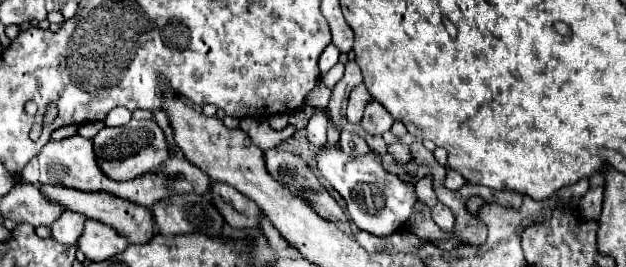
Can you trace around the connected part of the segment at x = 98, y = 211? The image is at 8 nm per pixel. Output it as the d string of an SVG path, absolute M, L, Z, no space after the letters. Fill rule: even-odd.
M40 186L40 192L48 200L52 200L56 204L62 204L64 210L78 212L78 214L84 214L88 218L94 218L98 222L104 222L104 224L112 226L130 244L146 244L146 240L150 240L150 236L154 234L154 220L152 220L148 208L138 206L138 204L134 204L130 200L120 198L120 196L114 196L110 192L102 192L102 190L100 192L78 192L74 188L58 188L58 186Z

